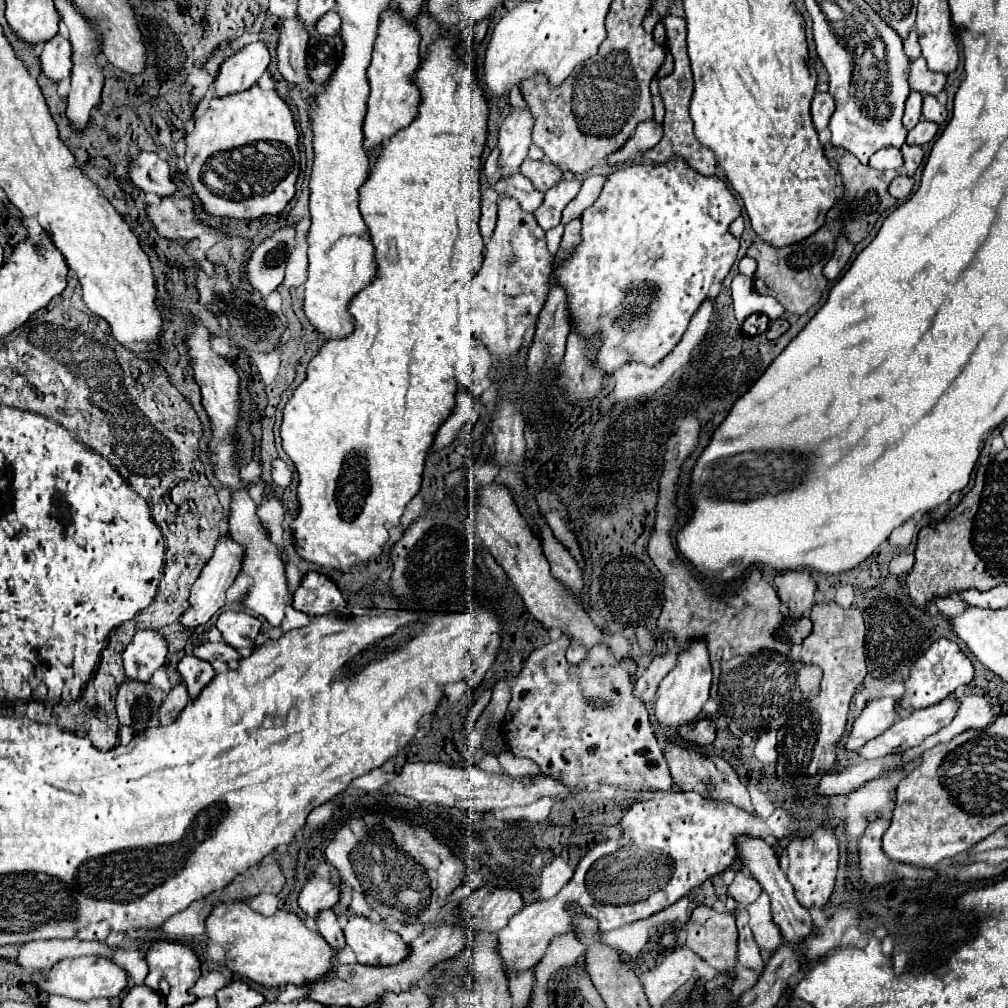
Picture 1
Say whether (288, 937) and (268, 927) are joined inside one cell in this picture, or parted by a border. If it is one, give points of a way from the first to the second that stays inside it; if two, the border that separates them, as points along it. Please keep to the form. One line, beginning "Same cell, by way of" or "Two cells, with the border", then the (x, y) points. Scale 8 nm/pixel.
Same cell, by way of (285, 923)

